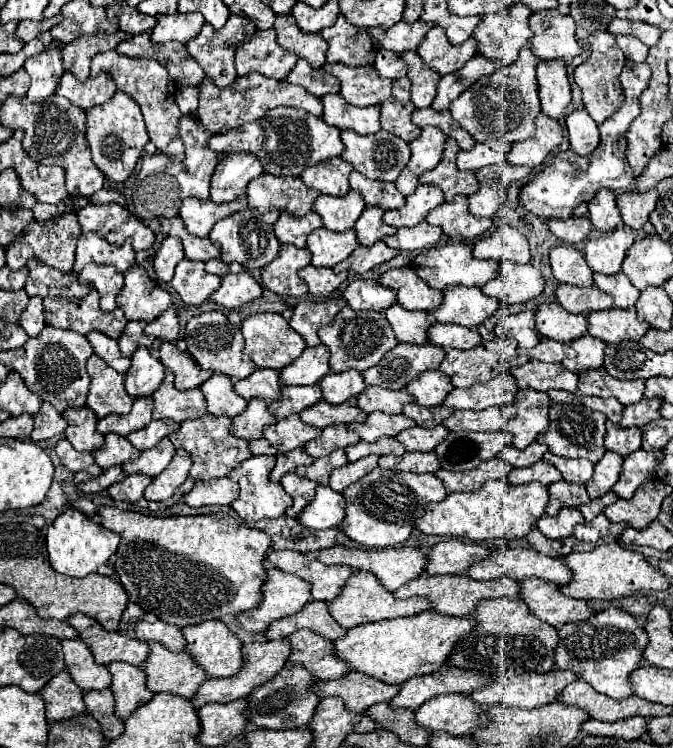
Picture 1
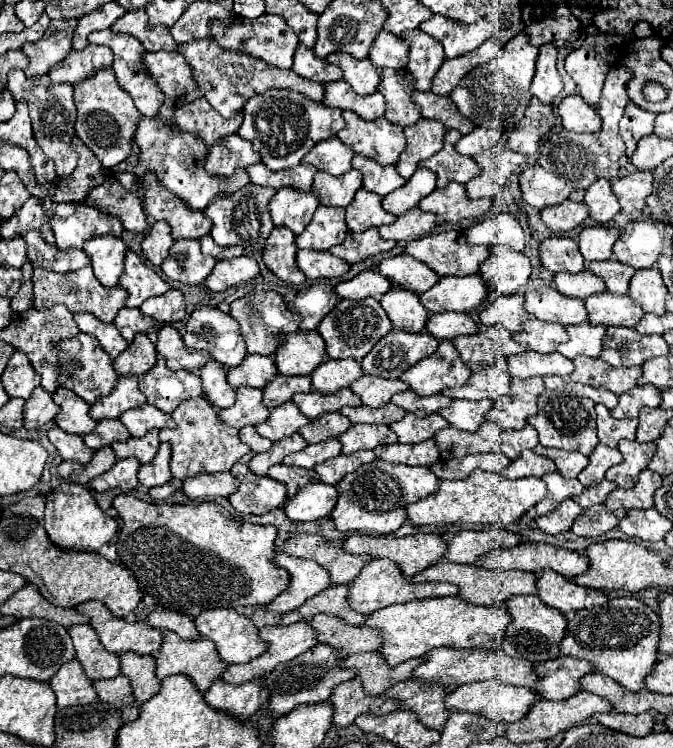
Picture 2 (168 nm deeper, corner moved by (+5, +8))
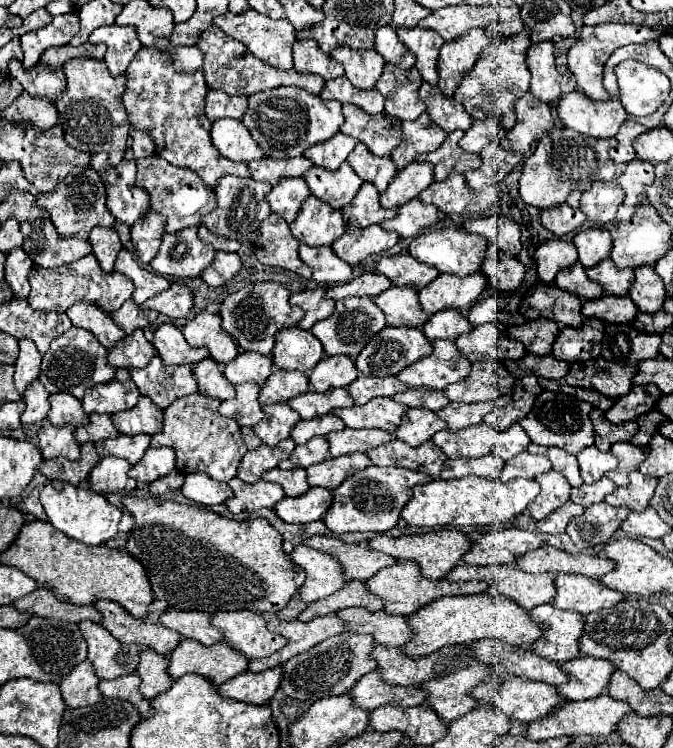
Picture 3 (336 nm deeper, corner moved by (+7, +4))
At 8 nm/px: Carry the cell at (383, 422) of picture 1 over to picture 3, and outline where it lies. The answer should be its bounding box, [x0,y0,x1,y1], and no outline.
[335,398,407,432]

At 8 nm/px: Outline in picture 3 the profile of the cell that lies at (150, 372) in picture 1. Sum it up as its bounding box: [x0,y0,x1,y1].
[107,330,153,368]

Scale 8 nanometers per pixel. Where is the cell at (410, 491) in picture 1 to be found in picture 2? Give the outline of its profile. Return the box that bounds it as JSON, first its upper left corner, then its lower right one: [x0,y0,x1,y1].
[331,460,439,534]

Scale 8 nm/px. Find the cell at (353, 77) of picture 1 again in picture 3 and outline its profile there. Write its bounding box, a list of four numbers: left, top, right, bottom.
[331,48,385,90]

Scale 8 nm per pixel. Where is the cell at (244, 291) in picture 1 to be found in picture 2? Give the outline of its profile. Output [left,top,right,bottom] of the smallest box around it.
[205,256,259,292]

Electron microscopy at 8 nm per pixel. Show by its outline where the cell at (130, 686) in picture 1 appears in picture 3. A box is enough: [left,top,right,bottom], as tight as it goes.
[137,650,173,700]

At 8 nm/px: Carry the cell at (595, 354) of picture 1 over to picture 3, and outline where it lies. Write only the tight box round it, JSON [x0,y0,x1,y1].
[553,318,605,362]

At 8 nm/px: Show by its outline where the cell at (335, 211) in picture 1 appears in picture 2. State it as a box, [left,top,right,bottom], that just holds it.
[313,170,363,206]

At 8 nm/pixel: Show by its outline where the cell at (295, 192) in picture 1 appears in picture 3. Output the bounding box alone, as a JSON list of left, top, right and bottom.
[249,156,313,186]

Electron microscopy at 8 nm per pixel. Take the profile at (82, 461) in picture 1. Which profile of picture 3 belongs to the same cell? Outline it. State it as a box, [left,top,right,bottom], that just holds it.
[39,426,79,460]

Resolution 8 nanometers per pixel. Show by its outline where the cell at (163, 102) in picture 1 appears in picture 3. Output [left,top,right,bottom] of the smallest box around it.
[89,26,141,78]

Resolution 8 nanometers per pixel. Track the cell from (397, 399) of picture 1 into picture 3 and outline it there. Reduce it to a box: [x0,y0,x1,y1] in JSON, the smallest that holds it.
[347,376,407,406]

